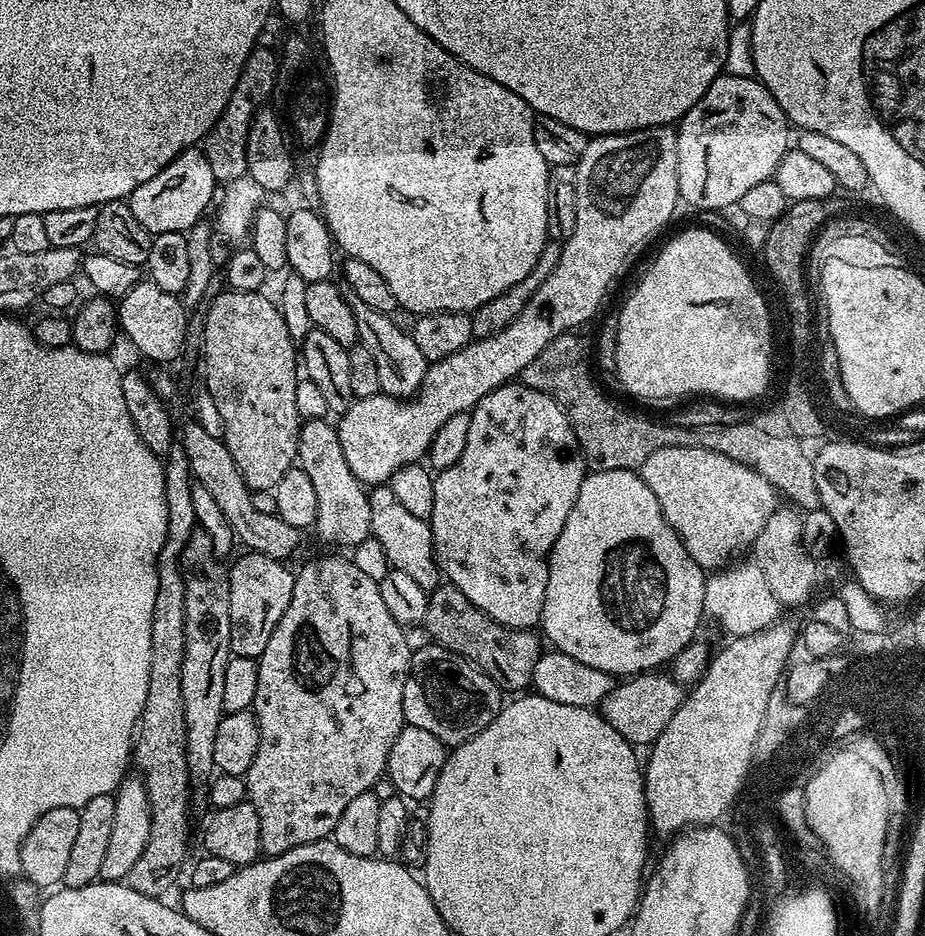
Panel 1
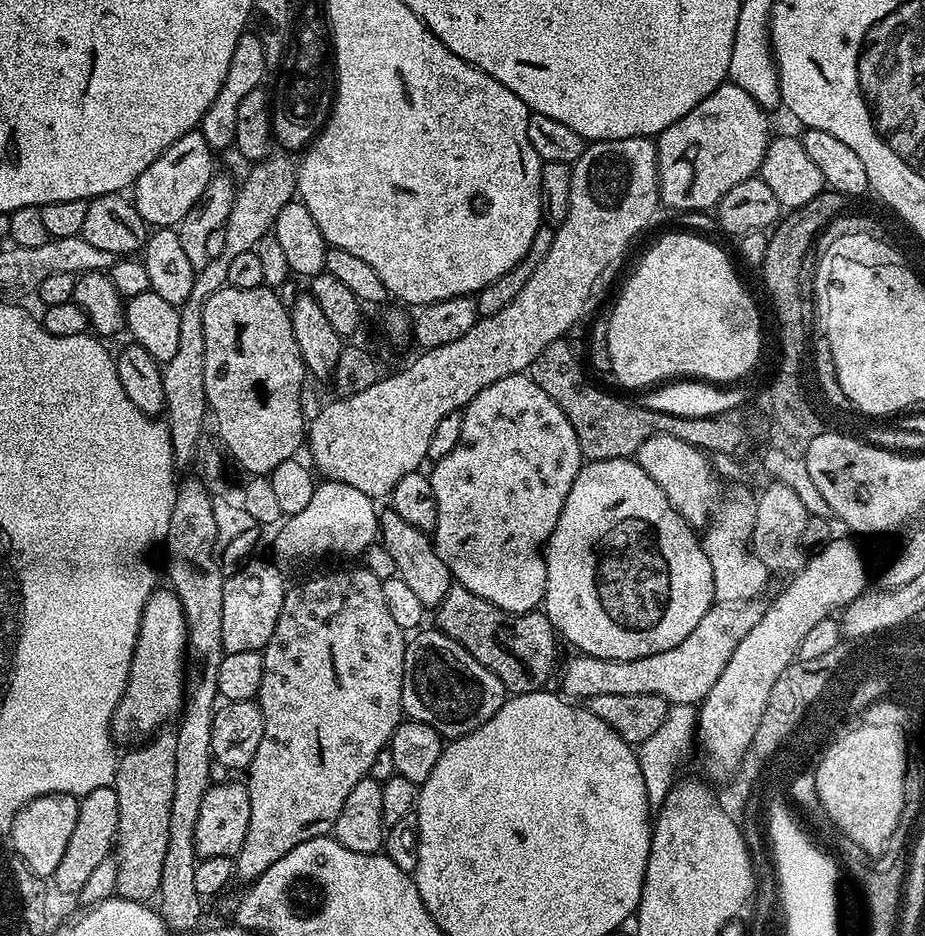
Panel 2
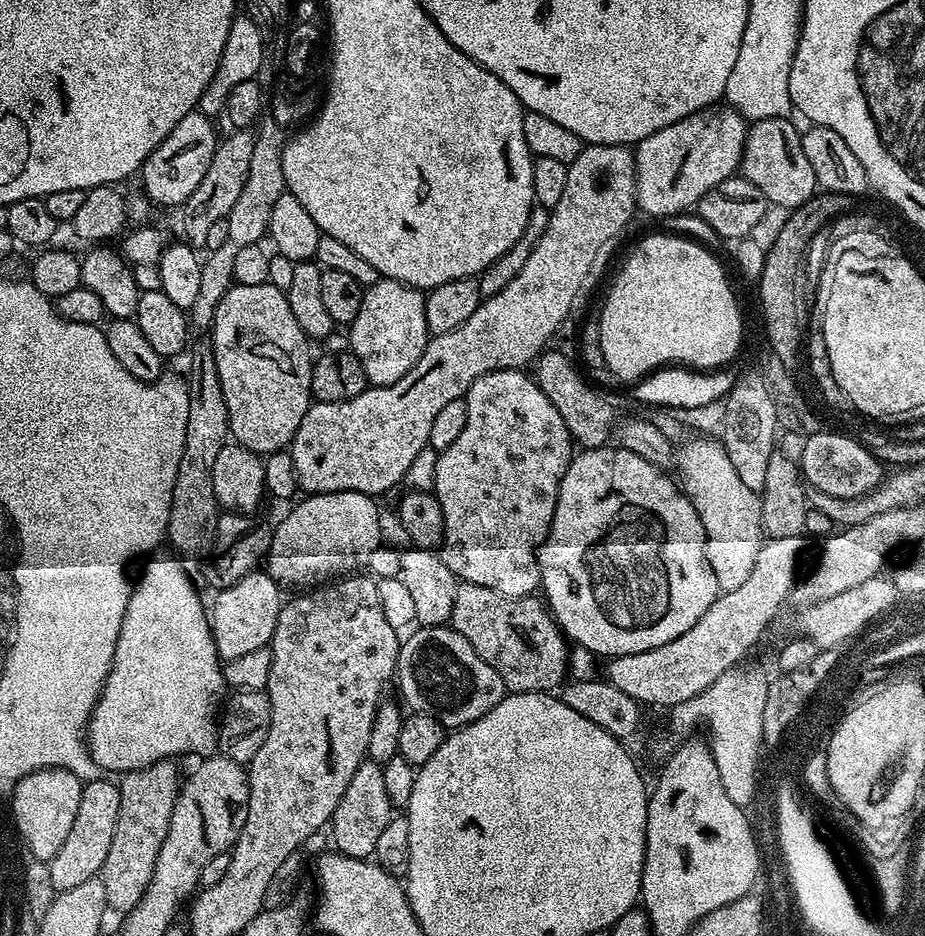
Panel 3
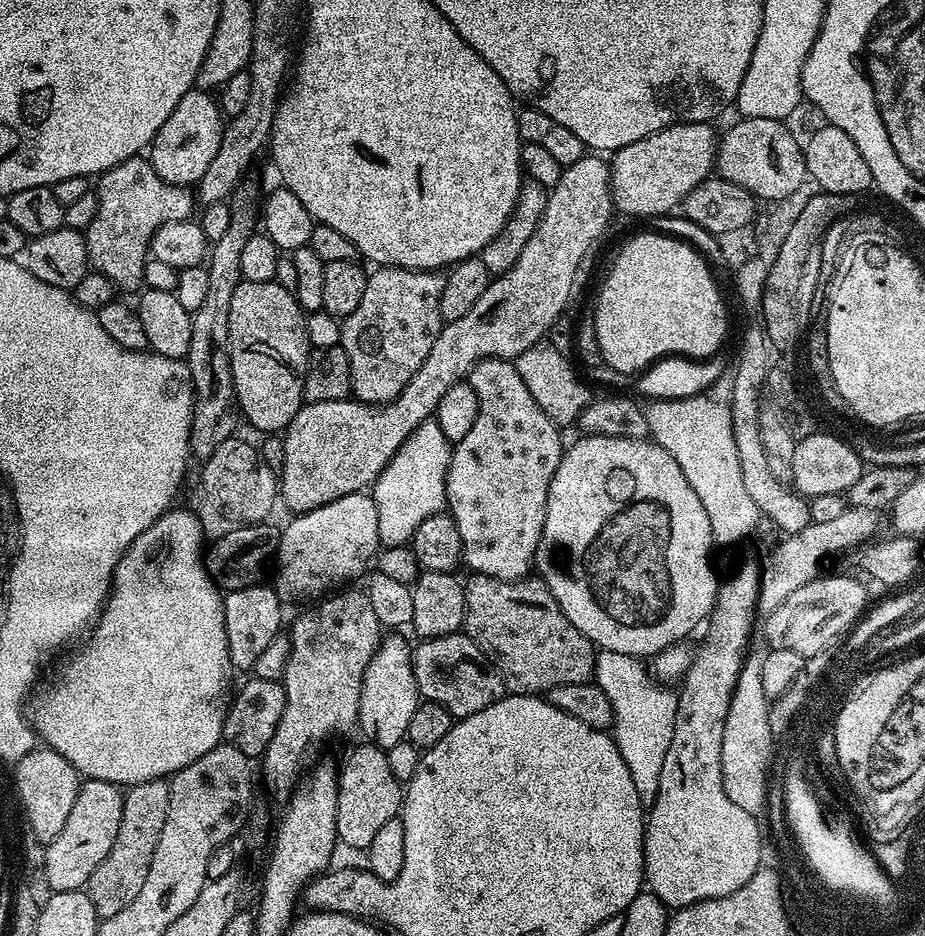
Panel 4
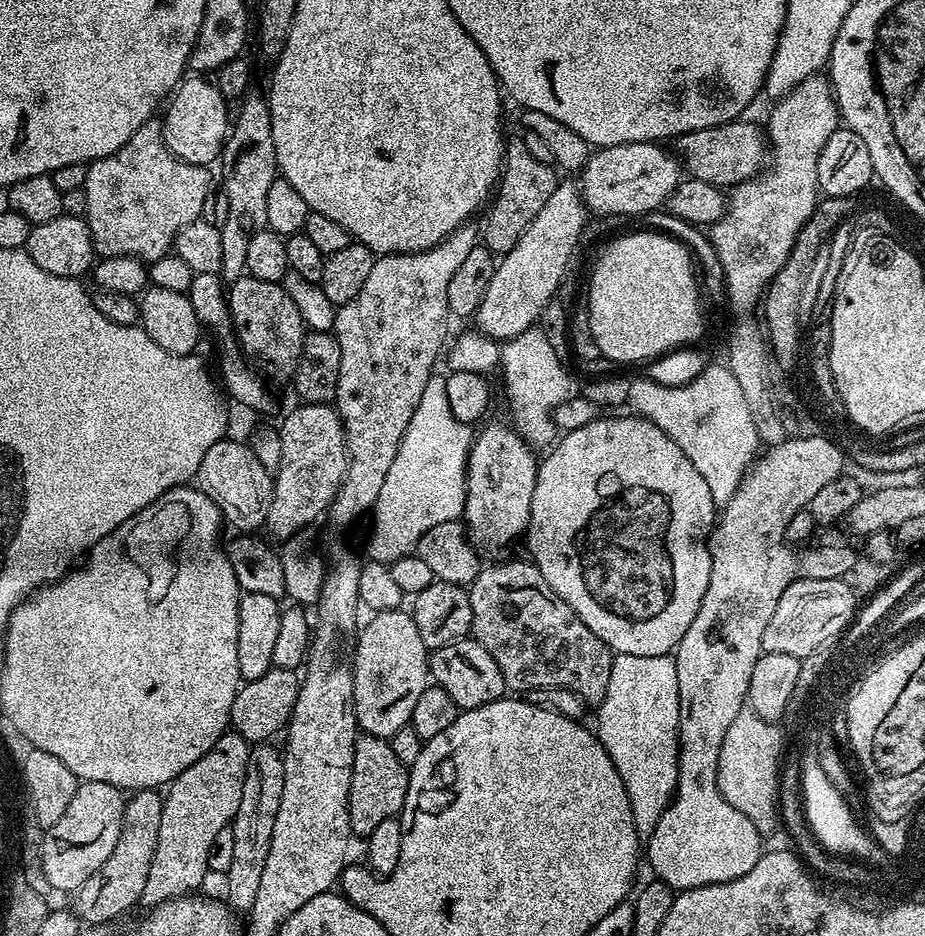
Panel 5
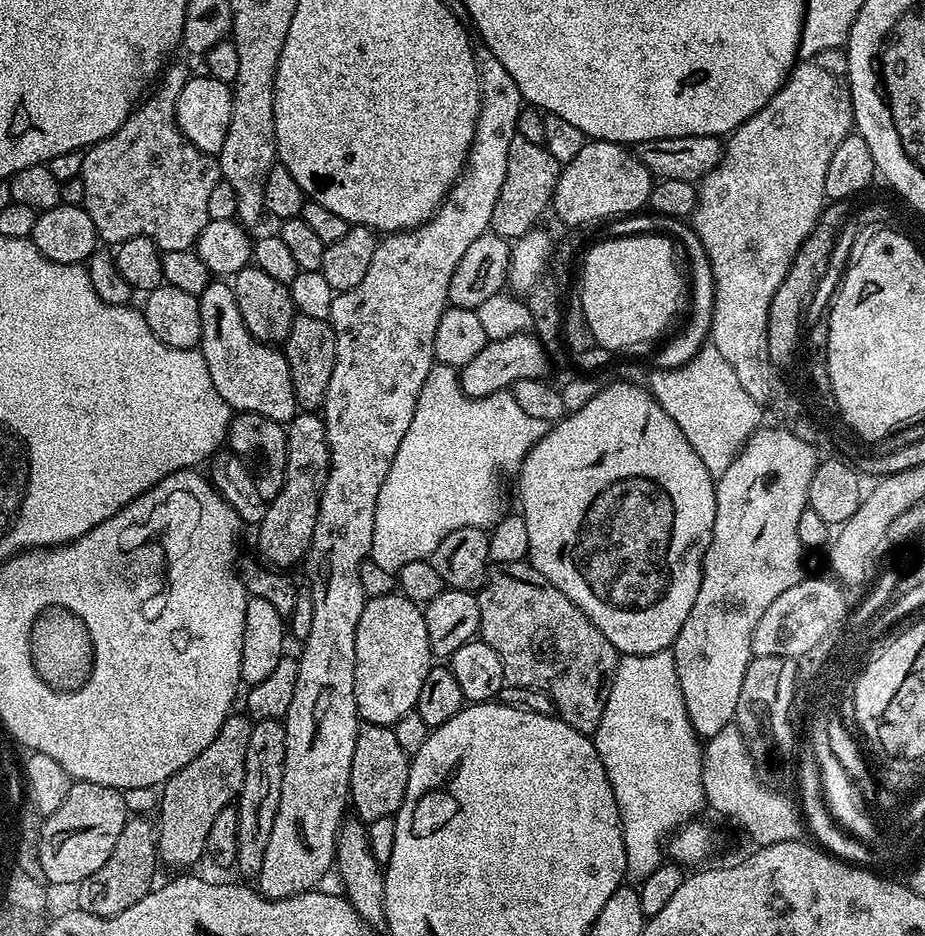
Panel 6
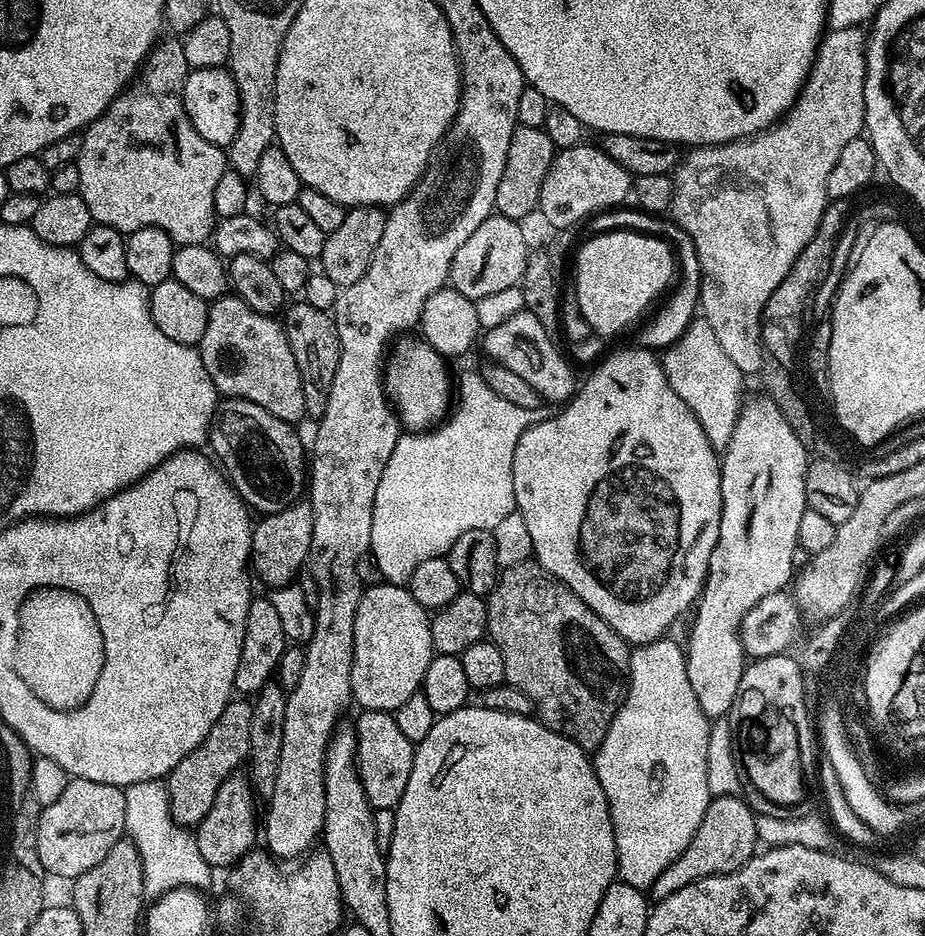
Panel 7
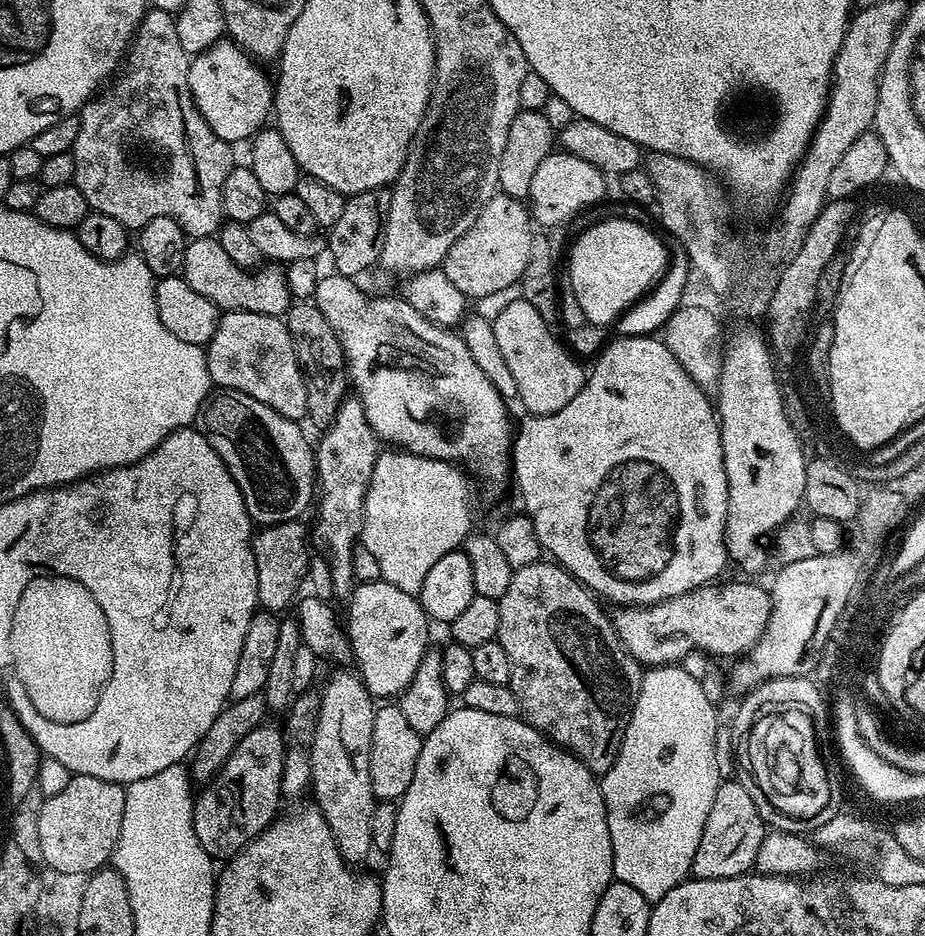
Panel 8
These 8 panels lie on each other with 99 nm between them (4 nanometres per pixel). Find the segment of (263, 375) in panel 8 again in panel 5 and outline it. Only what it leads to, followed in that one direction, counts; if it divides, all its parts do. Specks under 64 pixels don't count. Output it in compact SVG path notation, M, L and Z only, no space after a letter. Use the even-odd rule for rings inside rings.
M215 272L195 273L190 282L190 290L186 294L190 298L190 306L194 306L194 314L198 314L201 325L207 331L209 328L220 339L220 376L224 379L225 388L223 391L229 397L232 395L242 407L249 408L252 412L268 412L272 408L272 396L264 389L265 381L257 375L253 365L240 351L240 346L237 344L232 330L232 315L228 313L226 292L223 287L220 289L220 284L222 285L221 277Z

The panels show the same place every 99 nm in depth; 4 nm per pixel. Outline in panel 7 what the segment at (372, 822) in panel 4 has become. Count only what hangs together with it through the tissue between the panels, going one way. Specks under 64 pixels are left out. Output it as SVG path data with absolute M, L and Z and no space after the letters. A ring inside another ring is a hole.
M370 710L369 712L361 711L359 715L360 717L354 721L354 727L356 730L356 769L362 778L362 790L366 790L366 798L372 809L395 809L402 794L406 794L406 782L410 782L410 770L414 766L414 754L416 753L415 747L410 742L410 738L402 734L402 729L398 727L393 713Z

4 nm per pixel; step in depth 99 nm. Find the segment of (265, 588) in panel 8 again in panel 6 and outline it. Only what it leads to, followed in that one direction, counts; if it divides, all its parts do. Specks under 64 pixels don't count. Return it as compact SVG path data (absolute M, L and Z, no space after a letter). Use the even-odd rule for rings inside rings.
M301 411L289 422L286 431L288 477L279 494L273 500L267 501L265 516L258 525L260 533L256 536L256 544L261 552L259 555L276 570L288 570L291 564L299 565L307 556L330 467L326 430L323 419L317 413Z

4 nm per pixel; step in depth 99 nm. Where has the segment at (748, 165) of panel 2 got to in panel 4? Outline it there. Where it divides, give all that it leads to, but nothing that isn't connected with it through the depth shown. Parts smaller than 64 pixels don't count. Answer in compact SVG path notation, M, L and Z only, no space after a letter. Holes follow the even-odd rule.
M711 123L675 124L638 142L630 142L630 146L622 146L618 151L611 153L612 202L615 211L625 212L628 216L656 216L655 218L675 213L686 198L686 194L690 194L690 190L694 190L698 182L713 175L718 132L712 127Z

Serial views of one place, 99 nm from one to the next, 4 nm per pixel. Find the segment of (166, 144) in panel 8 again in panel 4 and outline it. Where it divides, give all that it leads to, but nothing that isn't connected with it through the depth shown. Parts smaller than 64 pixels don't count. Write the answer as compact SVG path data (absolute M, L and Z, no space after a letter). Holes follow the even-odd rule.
M143 155L132 156L126 162L100 173L94 184L94 191L100 199L100 209L94 222L90 222L90 226L84 232L88 263L95 271L110 278L110 282L116 285L121 293L135 293L144 279L144 263L150 259L150 241L153 234L166 222L186 220L193 215L193 193L183 184L167 184L154 170L151 159Z

